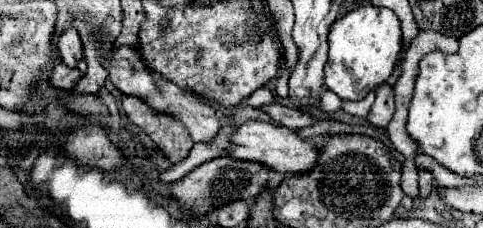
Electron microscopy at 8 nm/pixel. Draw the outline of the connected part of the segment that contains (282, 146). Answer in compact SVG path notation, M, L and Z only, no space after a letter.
M246 120L240 126L236 124L232 128L232 140L224 148L224 154L240 160L262 162L276 172L292 172L292 174L310 170L318 158L318 150L308 140L302 140L294 130L288 130L278 124L268 124L262 120Z

